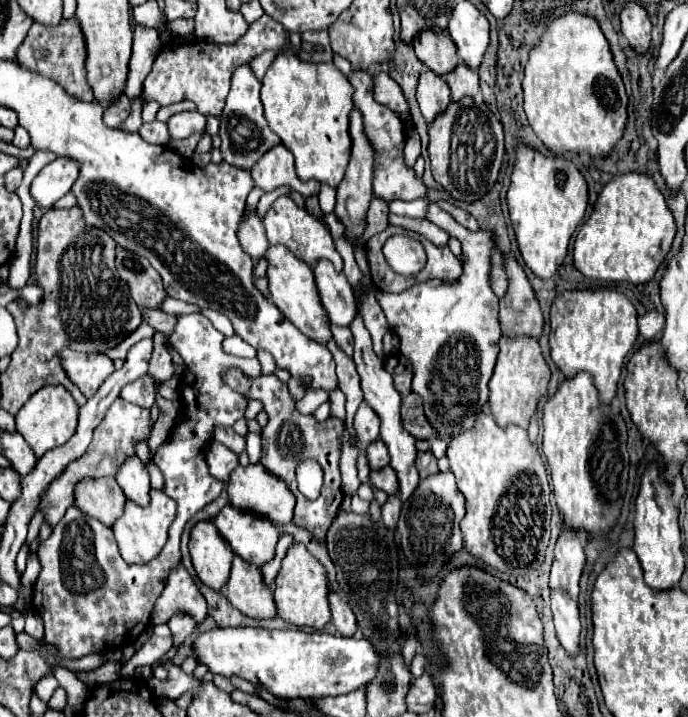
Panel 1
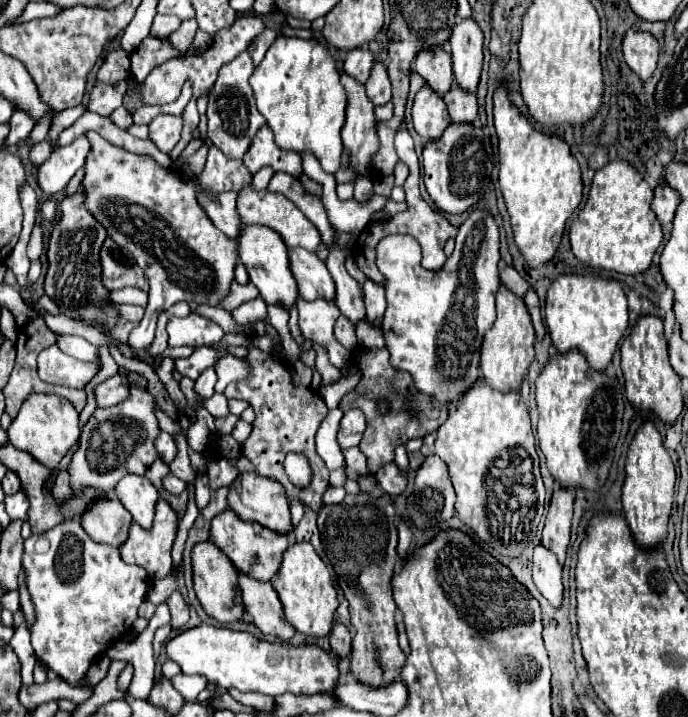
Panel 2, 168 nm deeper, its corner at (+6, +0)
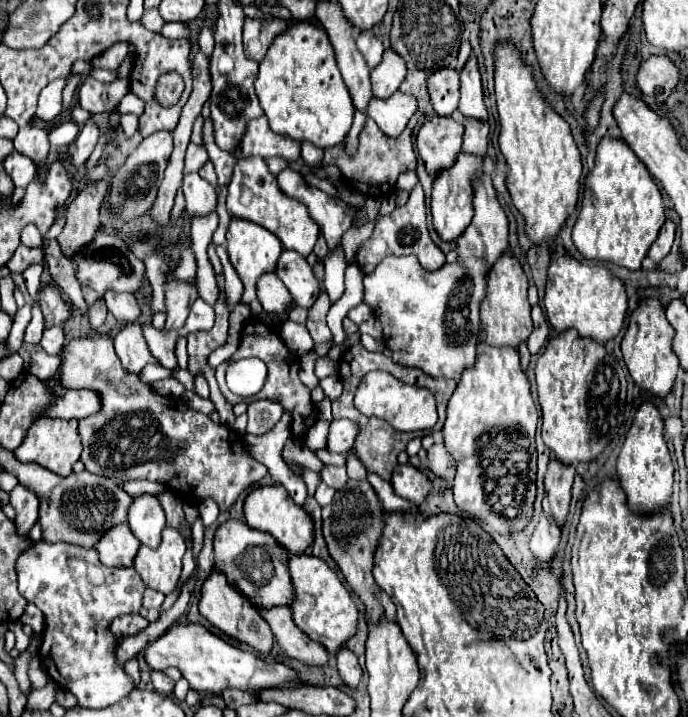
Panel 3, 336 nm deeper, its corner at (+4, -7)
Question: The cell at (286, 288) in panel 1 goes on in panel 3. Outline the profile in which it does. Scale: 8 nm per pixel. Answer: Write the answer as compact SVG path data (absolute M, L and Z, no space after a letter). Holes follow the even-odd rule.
M232 218L228 232L226 232L226 246L228 246L228 256L232 266L236 268L240 280L244 282L244 294L240 298L242 304L248 304L254 311L259 307L252 307L258 303L256 290L254 290L254 282L264 274L264 272L272 272L276 270L276 262L282 254L282 244L278 242L278 238L274 234L270 234L266 228L258 226L258 224L250 224L244 218Z

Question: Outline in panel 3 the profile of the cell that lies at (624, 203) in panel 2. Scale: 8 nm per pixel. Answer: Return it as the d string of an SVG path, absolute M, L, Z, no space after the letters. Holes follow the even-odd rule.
M610 136L602 138L596 148L594 168L584 180L582 206L572 228L576 248L590 260L612 262L628 270L638 270L666 220L664 212L666 206L654 178L630 146Z

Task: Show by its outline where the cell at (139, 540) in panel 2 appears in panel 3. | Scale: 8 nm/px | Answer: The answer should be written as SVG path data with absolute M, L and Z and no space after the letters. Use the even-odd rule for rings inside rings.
M166 528L162 532L162 544L158 550L140 546L138 556L134 558L134 570L140 574L148 588L170 594L180 582L184 550L184 538L176 530Z

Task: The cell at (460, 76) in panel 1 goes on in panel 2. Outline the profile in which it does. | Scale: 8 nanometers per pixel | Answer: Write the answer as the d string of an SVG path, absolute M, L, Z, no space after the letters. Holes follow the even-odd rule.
M456 83L448 93L444 93L444 103L448 105L448 113L452 121L458 123L472 123L478 115L478 105L476 105L476 95L470 91L460 89Z

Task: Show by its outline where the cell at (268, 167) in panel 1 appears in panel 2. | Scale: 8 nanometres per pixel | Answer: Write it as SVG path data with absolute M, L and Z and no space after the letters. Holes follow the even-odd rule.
M262 127L252 141L252 147L244 155L244 165L250 173L258 173L262 167L272 167L274 171L284 171L296 179L300 179L302 171L302 157L300 155L288 155L286 151L280 151L272 139L272 131L268 127Z

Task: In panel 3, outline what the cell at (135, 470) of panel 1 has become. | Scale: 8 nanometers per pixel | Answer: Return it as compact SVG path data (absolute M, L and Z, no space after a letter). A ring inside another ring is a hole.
M152 494L134 498L128 510L128 526L144 546L156 550L160 544L160 534L166 526L166 516L160 502Z

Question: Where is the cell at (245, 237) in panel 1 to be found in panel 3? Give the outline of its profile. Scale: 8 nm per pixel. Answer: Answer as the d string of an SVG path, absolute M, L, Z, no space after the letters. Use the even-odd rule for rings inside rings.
M190 172L182 180L182 192L186 198L186 210L194 216L206 216L216 210L216 190L200 178L198 172Z

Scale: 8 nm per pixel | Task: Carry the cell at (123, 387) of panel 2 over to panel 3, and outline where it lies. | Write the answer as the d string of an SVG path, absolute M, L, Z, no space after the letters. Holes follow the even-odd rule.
M68 390L64 396L56 398L46 412L40 416L46 418L64 418L64 420L80 420L94 414L100 408L100 398L92 390Z

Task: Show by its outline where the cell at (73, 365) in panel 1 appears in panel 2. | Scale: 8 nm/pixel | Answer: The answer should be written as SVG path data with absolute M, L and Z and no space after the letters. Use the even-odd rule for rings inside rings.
M56 345L44 349L38 355L38 375L46 383L64 385L74 389L84 389L92 377L98 373L98 363L84 363L66 353L62 353Z

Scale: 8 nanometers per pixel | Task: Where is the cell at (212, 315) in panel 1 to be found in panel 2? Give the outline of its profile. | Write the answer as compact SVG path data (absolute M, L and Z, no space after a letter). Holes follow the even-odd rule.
M260 297L250 303L244 303L236 311L232 311L232 319L236 321L238 327L244 327L244 325L248 325L256 319L262 319L262 317L266 317L266 303Z

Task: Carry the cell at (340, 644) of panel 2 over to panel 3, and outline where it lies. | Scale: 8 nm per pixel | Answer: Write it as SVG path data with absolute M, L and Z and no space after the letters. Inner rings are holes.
M342 648L336 654L336 664L338 664L338 672L340 672L344 684L348 688L356 690L360 684L360 678L362 678L362 668L358 664L358 658L354 658L354 654L350 654L350 650Z

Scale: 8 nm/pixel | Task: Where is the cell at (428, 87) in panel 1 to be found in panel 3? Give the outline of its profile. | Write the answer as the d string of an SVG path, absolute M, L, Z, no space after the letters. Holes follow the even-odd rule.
M430 118L416 136L416 148L424 160L426 172L434 180L440 172L454 166L462 148L464 126L454 118Z

